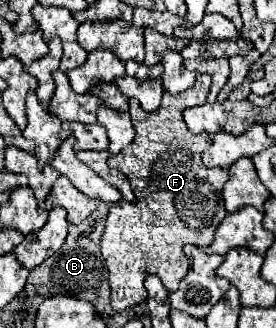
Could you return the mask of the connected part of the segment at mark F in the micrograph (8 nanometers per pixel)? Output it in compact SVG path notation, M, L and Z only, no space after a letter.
M200 74L190 90L176 96L164 92L162 106L156 112L142 110L136 98L130 100L136 138L116 156L110 156L108 166L126 174L136 194L136 202L112 206L102 236L102 250L112 290L110 298L118 312L146 300L144 280L150 274L156 274L164 288L172 292L172 278L178 278L180 284L188 272L188 258L182 248L186 244L210 246L216 226L220 226L226 216L222 186L228 182L228 172L222 168L206 168L202 164L200 156L210 146L210 136L190 134L182 118L186 108L206 102L208 90L210 78L208 74Z

